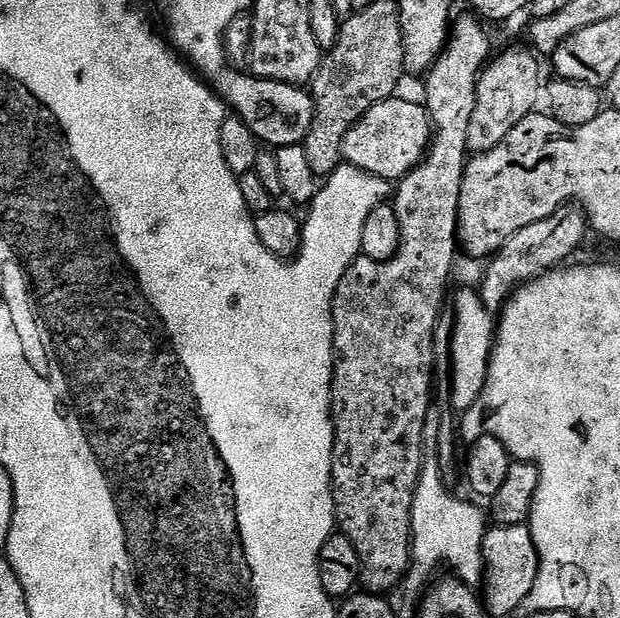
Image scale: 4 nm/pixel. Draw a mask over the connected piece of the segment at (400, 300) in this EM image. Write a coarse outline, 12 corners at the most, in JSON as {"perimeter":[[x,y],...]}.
{"perimeter":[[476,16],[428,70],[401,242],[333,292],[333,503],[364,592],[411,569],[459,257]]}

